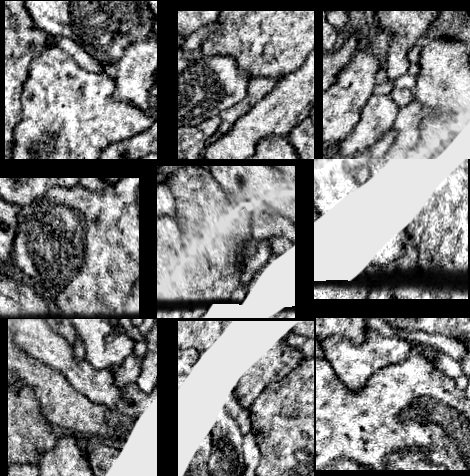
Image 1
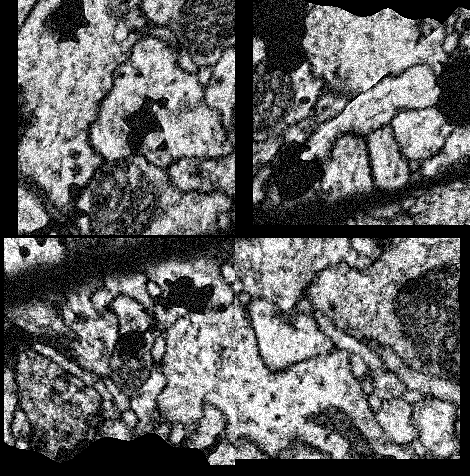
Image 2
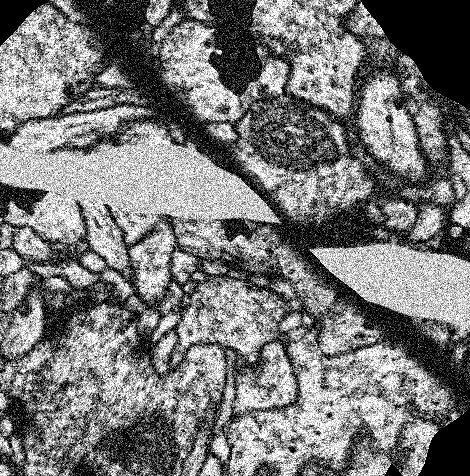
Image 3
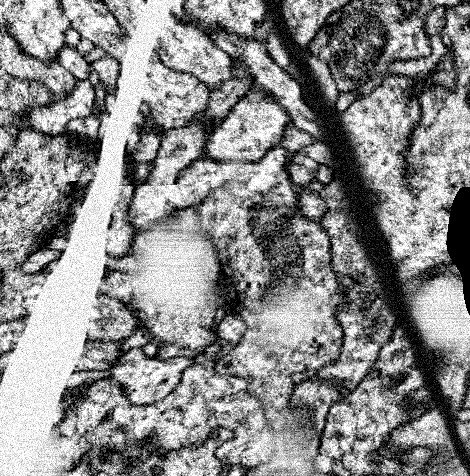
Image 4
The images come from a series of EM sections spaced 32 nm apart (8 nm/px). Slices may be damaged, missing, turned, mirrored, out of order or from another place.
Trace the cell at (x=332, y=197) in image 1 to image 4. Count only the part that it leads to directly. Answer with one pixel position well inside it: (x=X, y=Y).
(x=158, y=192)

